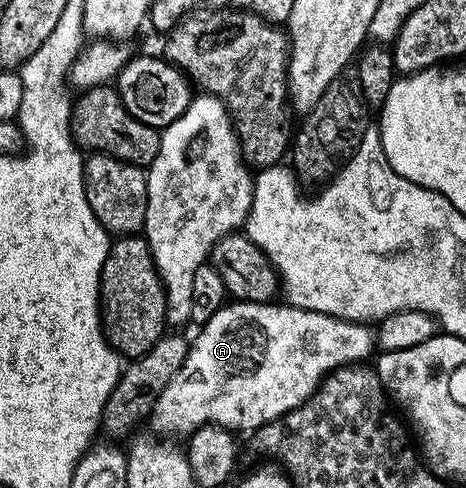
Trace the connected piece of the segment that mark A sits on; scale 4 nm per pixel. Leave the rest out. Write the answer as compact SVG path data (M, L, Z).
M227 302L208 322L197 328L198 336L187 346L184 365L168 381L160 397L150 408L148 423L162 437L188 437L206 423L226 427L235 433L253 433L296 409L312 397L327 375L337 367L358 365L376 351L376 335L365 322L337 319L319 311L283 305L281 302Z

